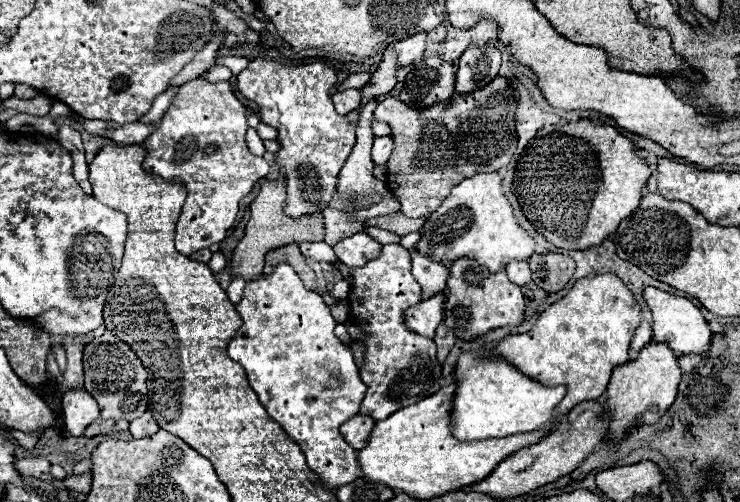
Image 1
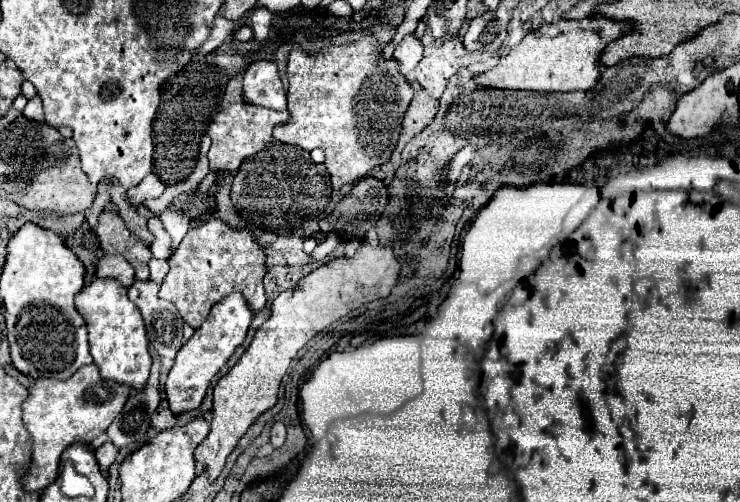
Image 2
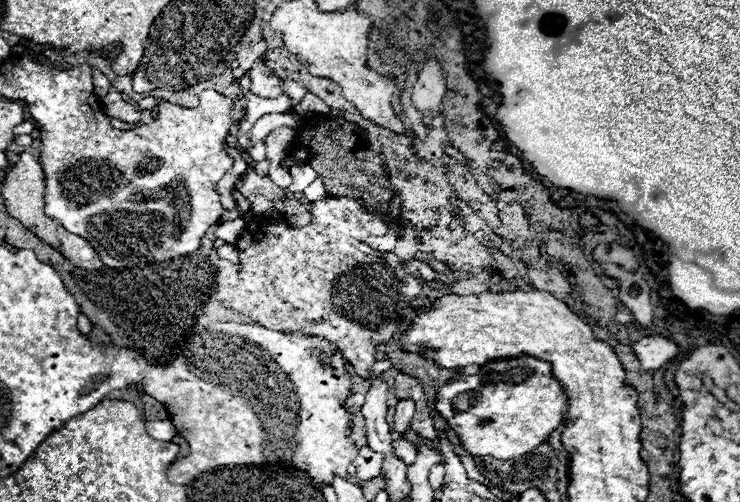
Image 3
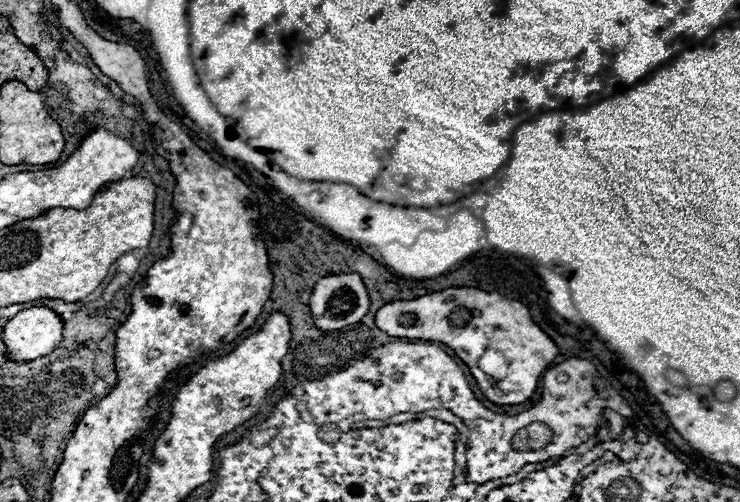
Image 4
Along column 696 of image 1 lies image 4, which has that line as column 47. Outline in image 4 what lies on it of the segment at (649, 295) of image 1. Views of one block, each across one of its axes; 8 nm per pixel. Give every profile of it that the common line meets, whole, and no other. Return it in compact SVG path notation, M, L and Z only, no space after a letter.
M28 308L18 312L2 326L2 340L8 348L6 358L14 362L32 362L46 356L62 342L60 316L50 308Z

